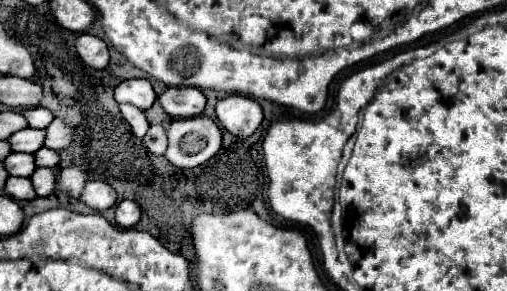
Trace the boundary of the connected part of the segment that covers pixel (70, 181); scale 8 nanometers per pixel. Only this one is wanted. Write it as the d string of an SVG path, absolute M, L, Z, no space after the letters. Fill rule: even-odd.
M62 168L56 188L70 194L72 198L78 198L80 192L84 190L86 182L88 182L88 178L84 176L84 172L80 172L80 168Z

